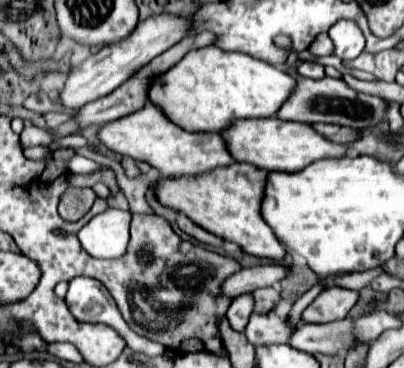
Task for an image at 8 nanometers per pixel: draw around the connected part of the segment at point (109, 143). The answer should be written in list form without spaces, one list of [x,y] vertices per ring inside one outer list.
[[[147,103],[143,109],[127,115],[127,117],[107,123],[99,131],[99,139],[107,149],[111,149],[123,157],[131,157],[135,161],[147,161],[151,167],[159,169],[161,179],[183,177],[183,175],[195,177],[195,175],[203,175],[211,169],[229,167],[235,163],[235,159],[229,155],[225,139],[221,135],[189,133],[183,127],[175,125],[171,119],[167,119],[163,109],[159,109],[153,103]]]

